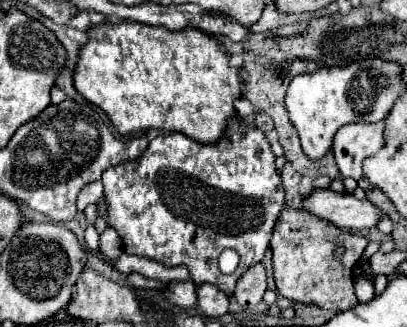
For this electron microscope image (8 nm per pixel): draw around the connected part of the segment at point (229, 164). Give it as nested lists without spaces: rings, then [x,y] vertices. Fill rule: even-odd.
[[[237,118],[227,124],[225,134],[213,144],[201,144],[181,132],[159,134],[137,160],[105,170],[101,182],[109,202],[109,224],[121,236],[125,252],[147,256],[167,268],[187,266],[195,284],[215,284],[225,294],[233,294],[237,278],[251,264],[263,260],[273,226],[285,206],[285,190],[267,134]],[[225,248],[239,252],[239,266],[233,274],[223,274],[217,264]]]

